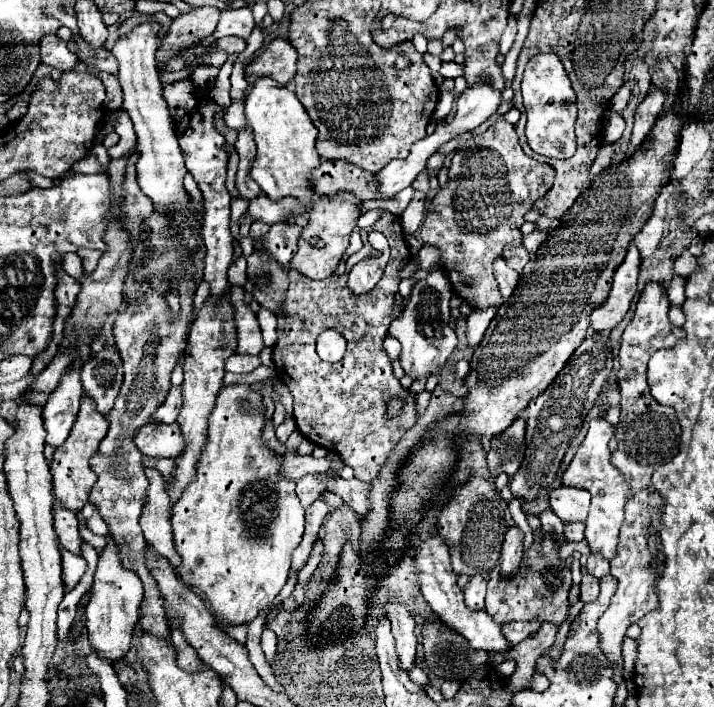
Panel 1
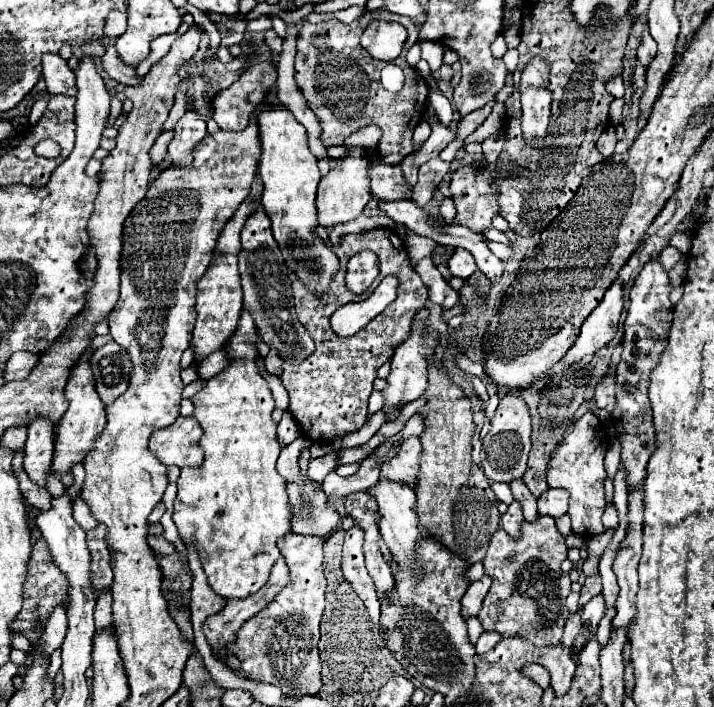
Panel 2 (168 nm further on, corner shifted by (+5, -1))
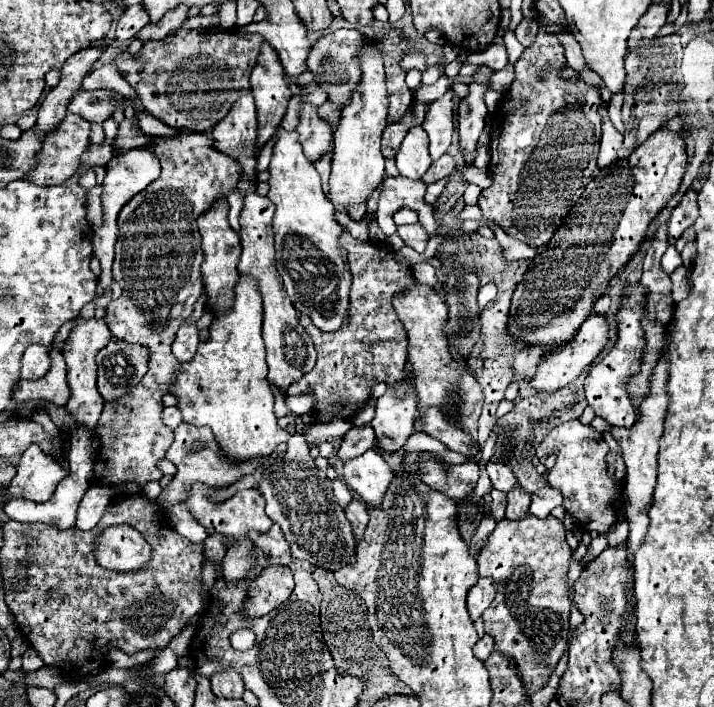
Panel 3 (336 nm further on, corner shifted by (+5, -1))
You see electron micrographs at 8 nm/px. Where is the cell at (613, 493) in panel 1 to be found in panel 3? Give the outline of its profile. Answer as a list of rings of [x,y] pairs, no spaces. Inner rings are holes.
[[[575,419],[551,429],[537,449],[555,449],[557,459],[555,467],[547,475],[547,483],[561,491],[565,511],[577,519],[583,531],[607,533],[617,521],[623,485],[615,475],[609,475],[605,461],[609,447],[603,441],[603,435]]]

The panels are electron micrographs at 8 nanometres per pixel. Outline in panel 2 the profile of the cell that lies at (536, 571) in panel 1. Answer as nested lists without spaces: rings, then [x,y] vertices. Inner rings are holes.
[[[539,517],[535,523],[525,521],[521,525],[521,539],[515,541],[503,529],[497,529],[483,559],[485,575],[493,579],[479,613],[483,629],[497,631],[503,637],[523,635],[537,647],[557,645],[569,615],[565,599],[571,593],[571,579],[561,571],[565,559],[565,539],[551,517]]]

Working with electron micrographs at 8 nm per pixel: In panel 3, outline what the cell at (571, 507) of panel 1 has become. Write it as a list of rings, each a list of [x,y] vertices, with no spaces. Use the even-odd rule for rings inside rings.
[[[541,487],[539,491],[531,493],[531,505],[529,505],[529,513],[539,517],[539,519],[545,519],[555,507],[559,507],[563,503],[563,497],[557,489],[553,487]]]

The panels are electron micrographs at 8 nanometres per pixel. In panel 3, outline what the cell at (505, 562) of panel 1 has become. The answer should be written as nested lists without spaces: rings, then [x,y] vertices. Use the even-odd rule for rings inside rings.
[[[513,487],[513,491],[507,493],[507,519],[511,521],[519,521],[525,517],[525,513],[529,511],[529,493],[521,487]]]

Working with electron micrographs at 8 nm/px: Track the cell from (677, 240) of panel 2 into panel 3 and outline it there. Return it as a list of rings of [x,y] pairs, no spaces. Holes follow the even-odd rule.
[[[669,245],[665,255],[663,255],[663,261],[661,261],[663,271],[665,273],[673,273],[679,265],[681,265],[681,255],[679,255],[675,245]]]

